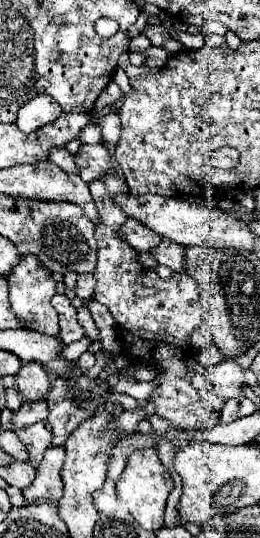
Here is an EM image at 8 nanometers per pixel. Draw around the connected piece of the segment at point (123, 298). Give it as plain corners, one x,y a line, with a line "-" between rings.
110,174
102,180
96,180
90,184
90,194
96,202
96,210
98,210
98,224
94,228
94,238
98,242
98,262
96,262
96,270
94,270
94,278
96,278
96,288
94,288
94,300
104,304
112,318
116,320
118,328
120,328
120,338
122,338
122,354
132,358
136,364
148,366
156,372
156,380
158,380
158,388
150,394
150,402
156,402
156,414
164,420
168,420
174,426
180,428
208,428
210,424
218,424
218,416
220,410
214,410
206,400
202,400
202,396
198,394
198,390
190,384
190,378
196,374
194,370
188,370
186,366
186,352
190,346
190,334
200,326
202,322
202,304
198,300
198,286
196,282
188,276
188,274
174,274
170,280
160,280
160,276
152,270
152,268
144,268
138,260
138,252
124,242
124,238
120,238
120,228
122,224
128,220
128,216
112,202
112,198
116,194
124,194
128,192
128,186
124,184
124,180
118,174

